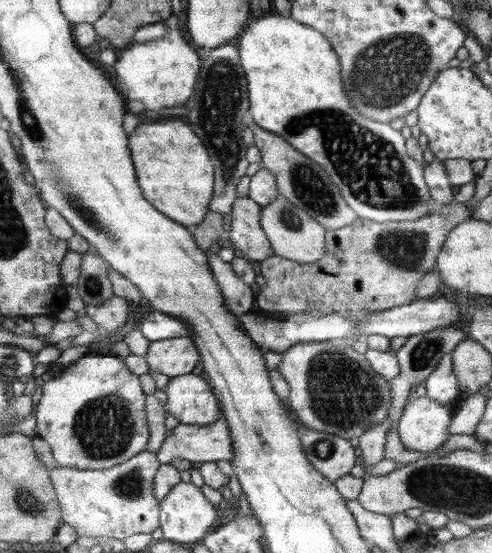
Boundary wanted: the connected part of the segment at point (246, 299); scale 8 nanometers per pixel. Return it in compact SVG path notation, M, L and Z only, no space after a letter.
M217 254L212 255L208 260L213 277L219 284L224 302L231 313L239 316L254 309L256 299L253 297L253 289L235 275L232 265L221 260Z

